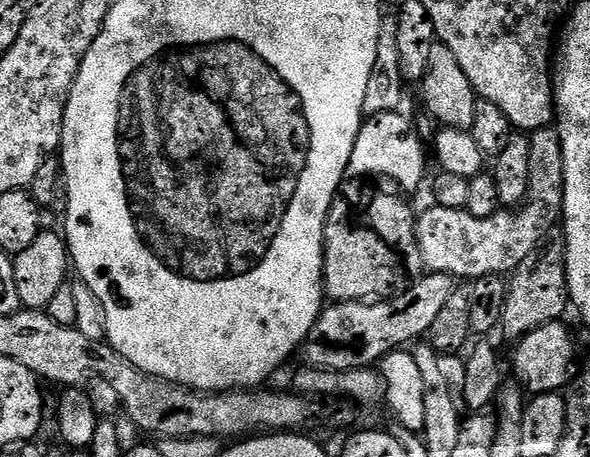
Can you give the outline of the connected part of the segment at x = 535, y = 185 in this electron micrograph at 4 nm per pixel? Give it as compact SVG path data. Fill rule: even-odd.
M549 126L531 133L528 196L519 208L492 216L483 225L484 236L472 236L474 221L463 211L431 207L421 211L416 221L416 244L428 272L446 272L453 278L465 276L468 282L479 276L515 272L534 246L553 235L552 227L561 223L564 214L564 159L559 132Z

